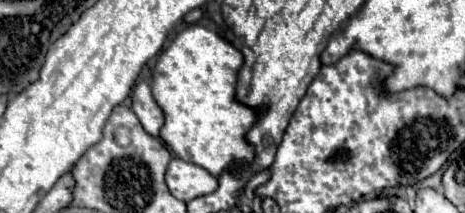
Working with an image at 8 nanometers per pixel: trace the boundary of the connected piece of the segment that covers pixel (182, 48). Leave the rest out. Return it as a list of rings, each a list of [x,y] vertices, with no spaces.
[[[189,25],[177,33],[173,43],[159,55],[155,69],[151,73],[151,91],[155,103],[165,113],[165,125],[161,127],[161,139],[167,149],[183,161],[195,163],[207,169],[211,175],[219,175],[241,161],[253,159],[253,147],[245,141],[245,133],[257,121],[257,111],[235,101],[237,69],[241,69],[241,51],[219,37],[215,31],[203,25]]]

